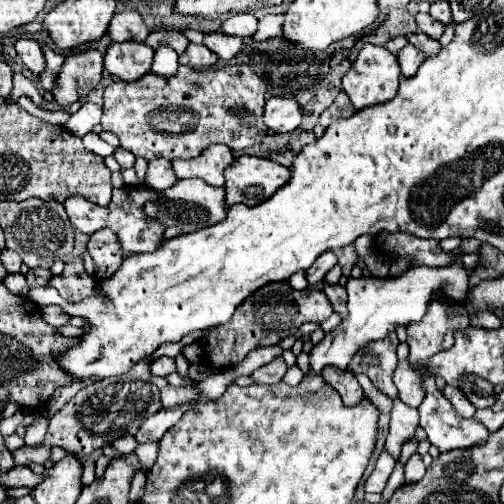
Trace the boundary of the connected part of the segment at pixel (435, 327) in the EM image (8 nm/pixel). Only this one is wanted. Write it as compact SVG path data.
M432 300L428 306L426 316L408 326L408 344L410 344L410 362L418 364L434 354L438 354L440 350L448 350L448 346L452 346L454 342L454 332L456 330L464 330L468 326L468 318L466 312L458 308L458 316L450 318L448 310L456 306L454 302L438 302Z

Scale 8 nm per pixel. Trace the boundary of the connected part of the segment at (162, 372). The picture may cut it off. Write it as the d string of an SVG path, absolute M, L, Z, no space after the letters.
M162 356L162 358L156 358L156 360L152 362L152 374L154 374L154 376L166 378L166 376L172 374L172 372L176 372L176 362L174 362L174 358Z

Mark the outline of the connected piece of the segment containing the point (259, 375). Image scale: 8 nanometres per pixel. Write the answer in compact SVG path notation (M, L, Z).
M278 358L278 360L274 360L270 364L264 364L262 368L258 368L252 374L252 378L254 378L256 384L274 384L274 382L280 382L284 378L286 370L288 370L288 366L286 366L284 358Z

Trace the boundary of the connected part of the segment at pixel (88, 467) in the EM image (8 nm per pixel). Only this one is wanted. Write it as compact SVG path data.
M84 460L82 462L82 486L88 486L96 480L94 476L94 460Z

